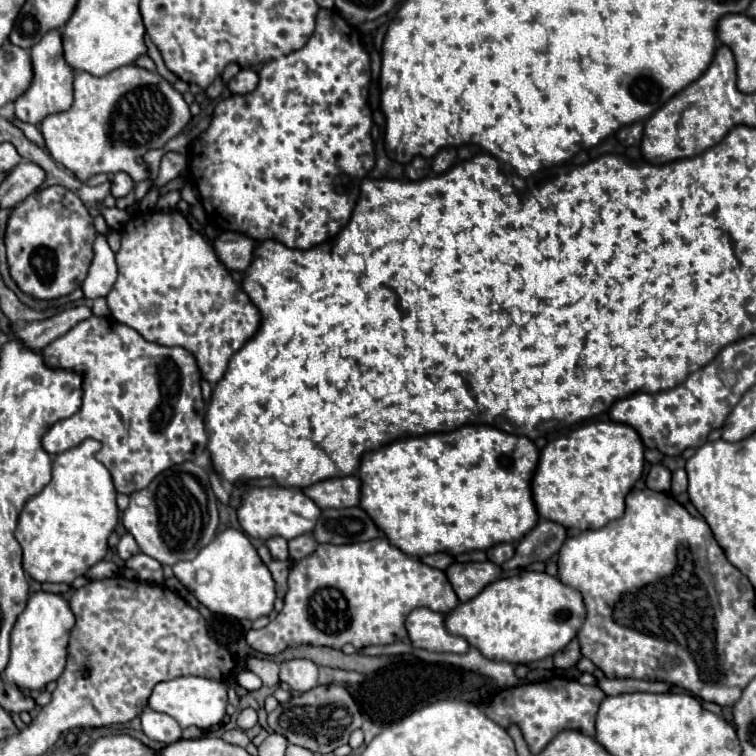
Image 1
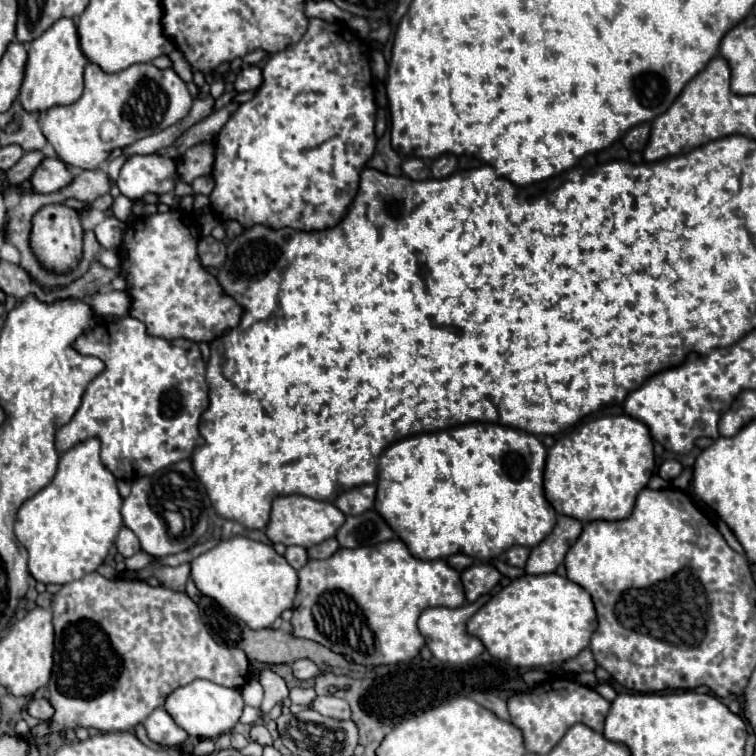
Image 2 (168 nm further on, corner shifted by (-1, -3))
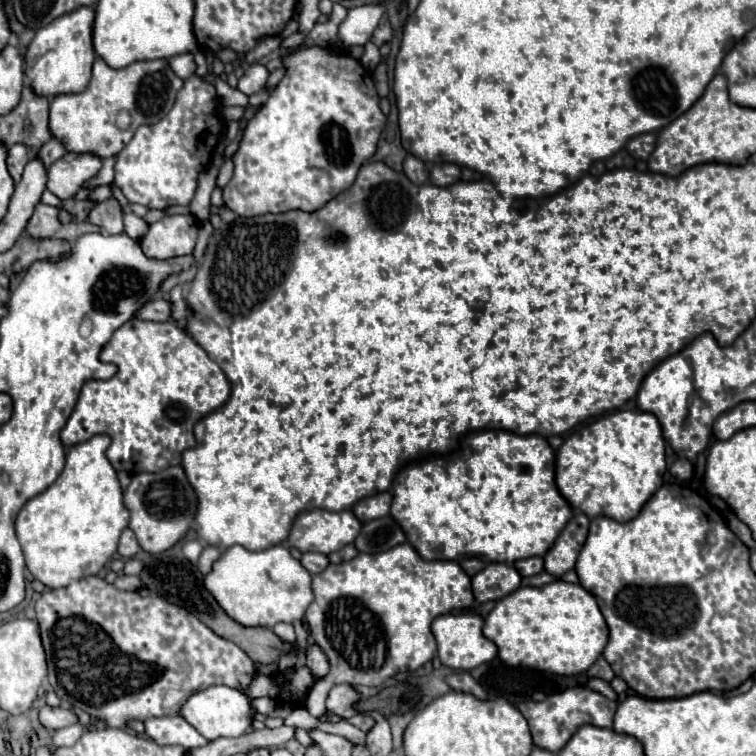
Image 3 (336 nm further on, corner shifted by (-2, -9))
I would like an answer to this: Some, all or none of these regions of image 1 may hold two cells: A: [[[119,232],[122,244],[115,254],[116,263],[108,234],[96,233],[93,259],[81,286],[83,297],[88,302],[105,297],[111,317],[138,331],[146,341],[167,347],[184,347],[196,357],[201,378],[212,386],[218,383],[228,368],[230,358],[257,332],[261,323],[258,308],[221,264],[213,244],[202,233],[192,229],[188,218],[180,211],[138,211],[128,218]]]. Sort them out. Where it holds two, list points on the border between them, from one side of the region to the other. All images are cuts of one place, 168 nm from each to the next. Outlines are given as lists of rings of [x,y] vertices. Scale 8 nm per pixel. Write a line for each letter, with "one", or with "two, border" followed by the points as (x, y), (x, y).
A: two, border (116, 263), (117, 277), (105, 298)

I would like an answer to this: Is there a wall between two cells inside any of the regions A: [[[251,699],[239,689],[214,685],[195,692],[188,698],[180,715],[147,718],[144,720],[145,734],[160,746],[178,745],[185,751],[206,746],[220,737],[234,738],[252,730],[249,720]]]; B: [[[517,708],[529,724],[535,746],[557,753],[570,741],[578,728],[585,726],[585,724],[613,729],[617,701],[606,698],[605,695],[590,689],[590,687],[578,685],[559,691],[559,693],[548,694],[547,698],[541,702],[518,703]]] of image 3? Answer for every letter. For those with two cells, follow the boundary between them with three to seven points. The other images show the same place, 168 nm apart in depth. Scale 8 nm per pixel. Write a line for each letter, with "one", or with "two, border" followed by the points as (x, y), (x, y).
A: two, border (180, 715), (195, 728), (210, 740)
B: one

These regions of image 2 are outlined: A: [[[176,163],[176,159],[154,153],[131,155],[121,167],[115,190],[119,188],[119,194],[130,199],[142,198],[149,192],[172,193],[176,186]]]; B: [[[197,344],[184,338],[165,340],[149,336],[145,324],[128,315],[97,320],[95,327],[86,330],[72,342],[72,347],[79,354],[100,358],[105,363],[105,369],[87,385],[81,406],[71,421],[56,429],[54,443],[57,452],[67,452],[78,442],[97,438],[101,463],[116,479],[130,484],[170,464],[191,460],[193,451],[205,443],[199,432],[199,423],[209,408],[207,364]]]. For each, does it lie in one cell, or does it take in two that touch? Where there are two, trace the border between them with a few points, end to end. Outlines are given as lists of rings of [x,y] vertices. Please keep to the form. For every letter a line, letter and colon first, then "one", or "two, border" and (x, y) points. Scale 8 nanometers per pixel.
A: one
B: one

